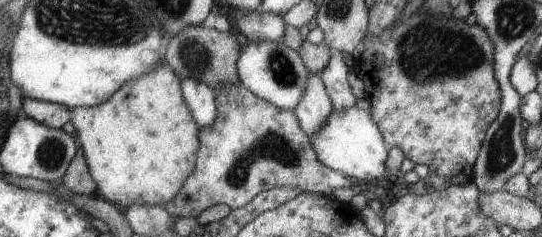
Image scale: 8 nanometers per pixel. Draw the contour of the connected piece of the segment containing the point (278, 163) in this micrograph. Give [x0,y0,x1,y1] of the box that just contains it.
[163,84,353,218]

